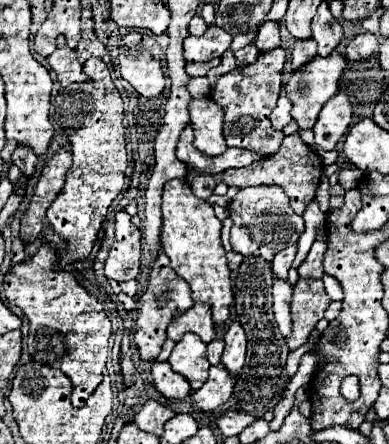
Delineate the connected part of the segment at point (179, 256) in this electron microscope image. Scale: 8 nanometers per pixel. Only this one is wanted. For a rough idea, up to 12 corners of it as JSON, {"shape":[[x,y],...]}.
{"shape":[[186,179],[162,195],[162,251],[224,323],[234,299],[222,221]]}

